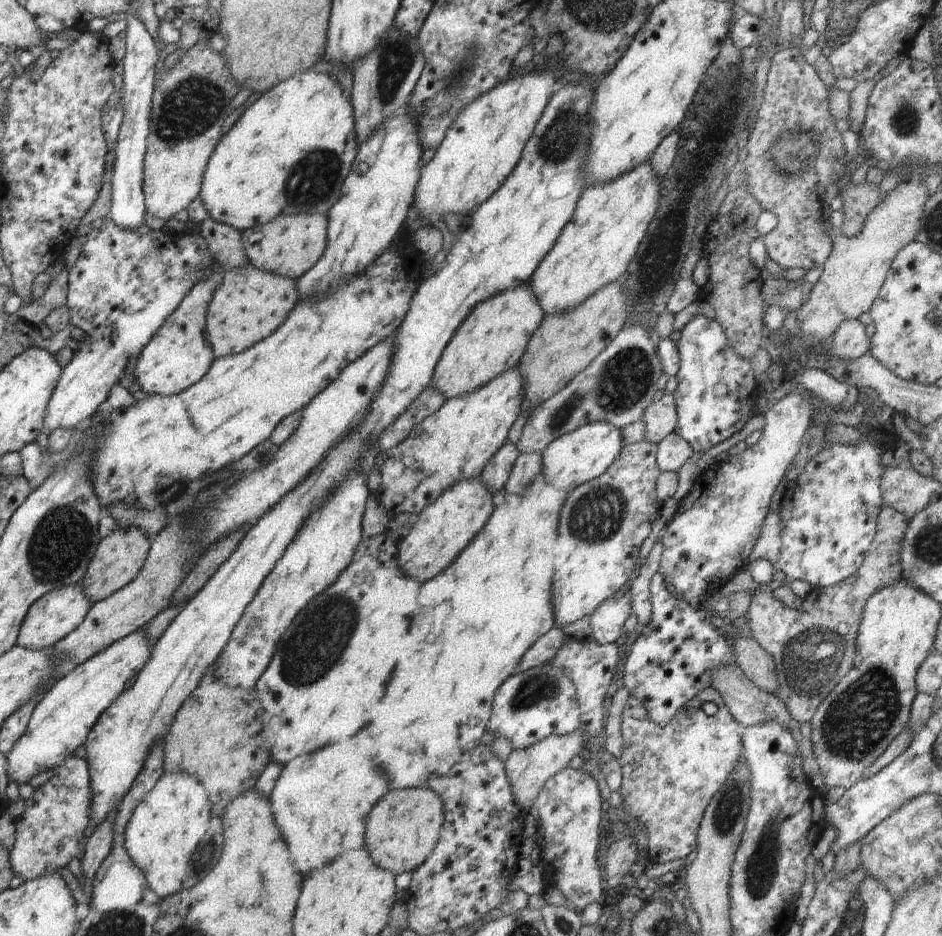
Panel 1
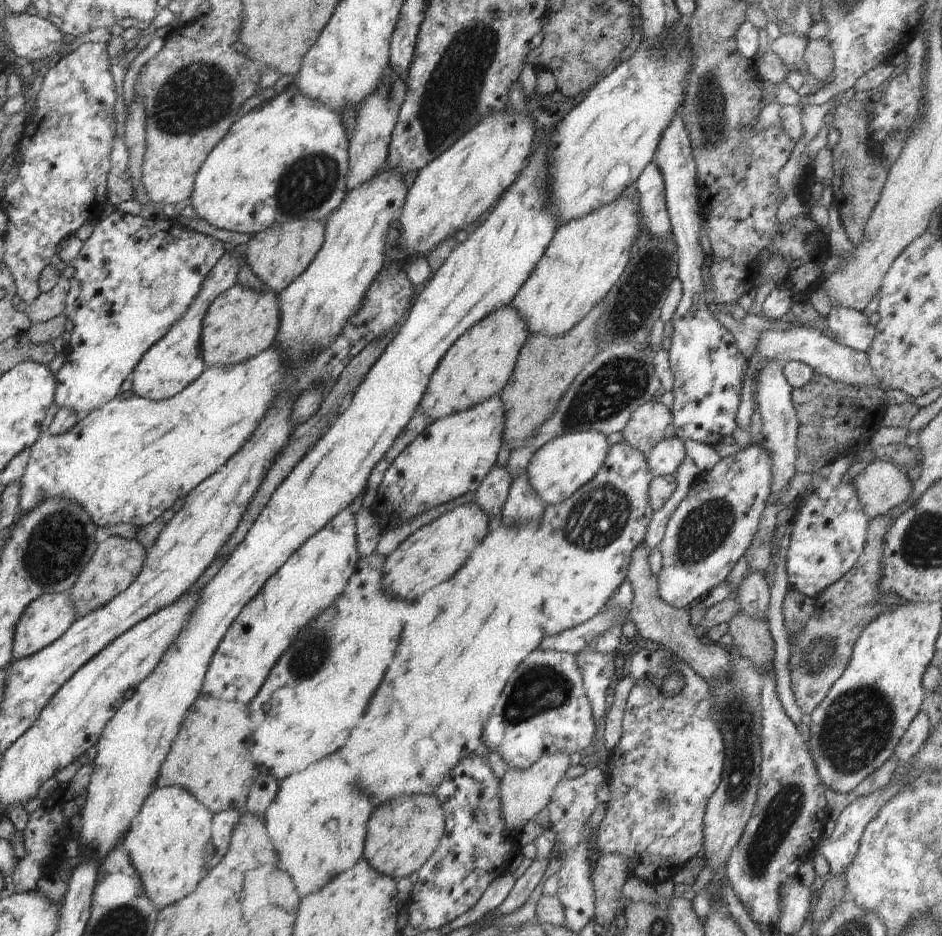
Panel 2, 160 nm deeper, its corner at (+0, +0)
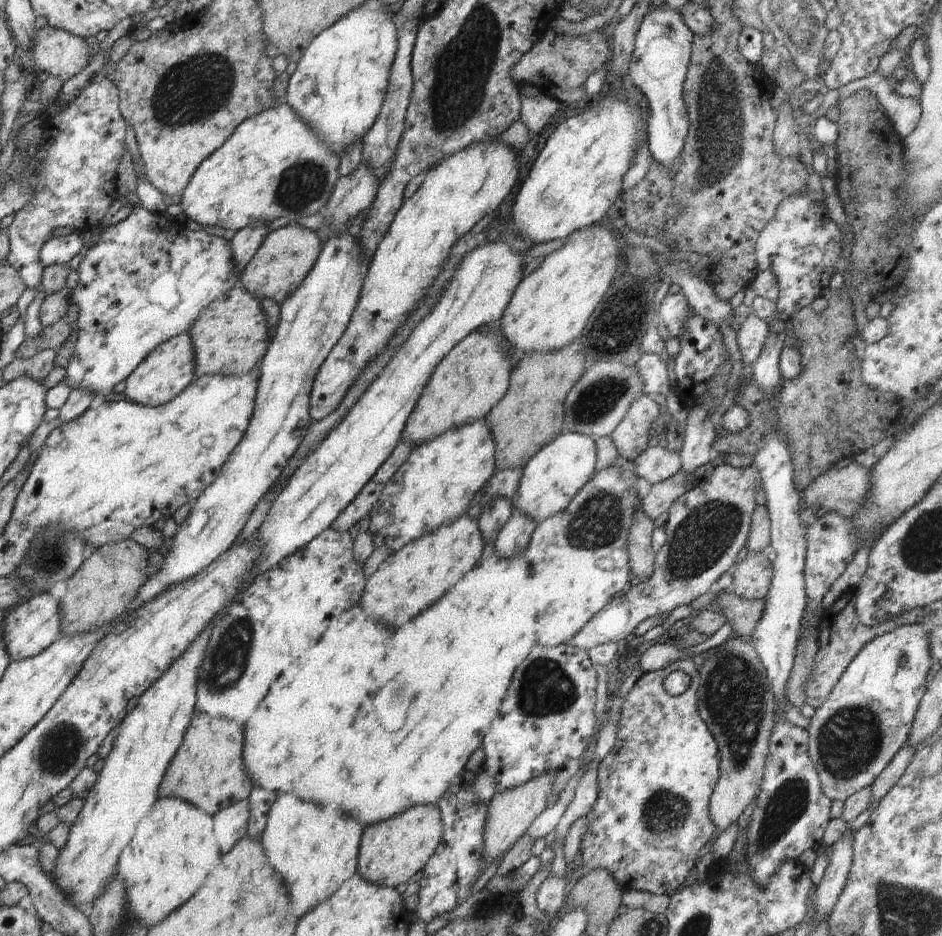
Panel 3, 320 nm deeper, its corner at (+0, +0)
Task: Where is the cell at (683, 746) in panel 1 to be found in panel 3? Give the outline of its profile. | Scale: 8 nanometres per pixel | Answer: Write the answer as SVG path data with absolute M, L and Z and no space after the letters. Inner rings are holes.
M692 658L677 660L671 665L665 666L663 669L657 671L648 671L642 673L636 684L630 689L630 692L623 700L623 705L620 712L620 718L618 721L618 734L616 744L614 748L606 754L606 756L599 762L597 770L597 781L599 786L598 796L595 805L588 811L587 822L589 829L583 835L583 841L581 842L579 852L582 856L583 865L588 870L606 869L618 883L618 886L625 893L629 890L646 891L655 895L669 895L671 896L678 888L686 885L690 879L690 871L699 862L699 853L704 844L711 840L714 836L717 828L713 823L712 817L709 813L709 802L714 792L717 780L719 779L719 750L716 739L712 736L706 723L699 715L697 707L698 697L697 688L699 687L699 669L694 665ZM677 670L684 670L688 672L691 678L691 684L686 689L684 694L680 696L674 696L668 694L668 691L664 688L663 682L666 676L671 672Z

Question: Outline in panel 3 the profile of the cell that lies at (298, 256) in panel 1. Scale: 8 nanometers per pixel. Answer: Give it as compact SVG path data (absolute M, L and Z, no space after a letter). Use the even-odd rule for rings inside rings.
M296 223L275 229L267 234L252 260L243 268L239 278L240 285L254 298L257 297L256 300L270 299L280 304L300 288L322 247L322 240L317 232Z

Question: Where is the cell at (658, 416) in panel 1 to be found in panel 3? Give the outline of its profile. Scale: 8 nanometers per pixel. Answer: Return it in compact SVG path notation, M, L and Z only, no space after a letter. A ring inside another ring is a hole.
M640 395L628 407L624 420L618 424L610 438L614 441L617 458L633 462L649 446L656 420L663 415L661 408L650 395Z

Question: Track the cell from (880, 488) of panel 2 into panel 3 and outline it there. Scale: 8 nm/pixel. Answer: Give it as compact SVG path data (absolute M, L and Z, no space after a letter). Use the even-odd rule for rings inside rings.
M853 461L841 469L832 468L817 476L801 493L806 507L814 510L814 518L822 518L830 513L838 513L841 517L850 518L862 504L862 499L869 489L871 480L870 468L859 466Z

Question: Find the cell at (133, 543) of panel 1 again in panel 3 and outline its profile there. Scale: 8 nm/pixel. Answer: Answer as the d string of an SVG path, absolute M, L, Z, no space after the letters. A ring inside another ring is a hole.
M134 539L108 543L95 550L67 580L67 591L58 600L63 636L97 631L122 617L148 579L149 550Z

